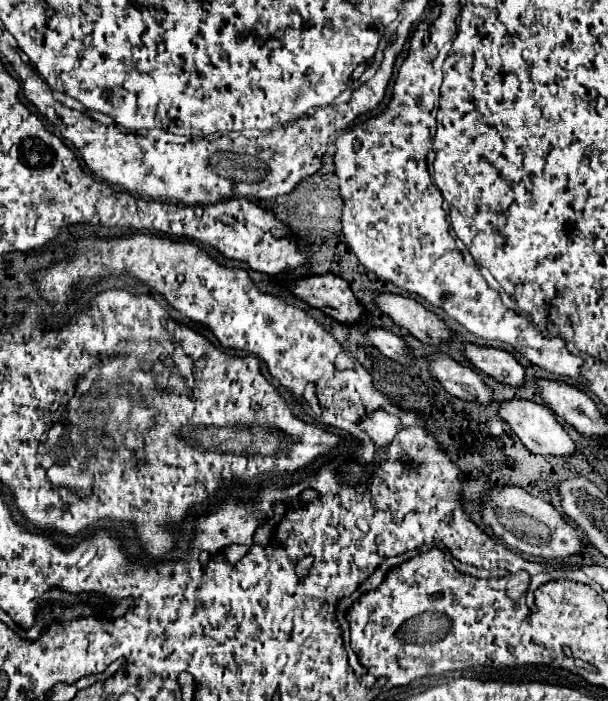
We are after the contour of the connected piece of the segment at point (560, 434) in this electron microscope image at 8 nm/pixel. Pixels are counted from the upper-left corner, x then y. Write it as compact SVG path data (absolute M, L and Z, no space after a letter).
M516 399L516 401L504 403L500 407L500 417L512 427L512 431L520 437L520 441L526 445L526 449L530 453L554 455L554 457L570 457L570 455L574 455L574 441L562 429L562 425L556 421L556 417L552 415L552 411L546 405Z

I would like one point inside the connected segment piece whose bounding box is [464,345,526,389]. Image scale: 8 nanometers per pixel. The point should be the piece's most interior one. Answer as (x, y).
(499, 364)

